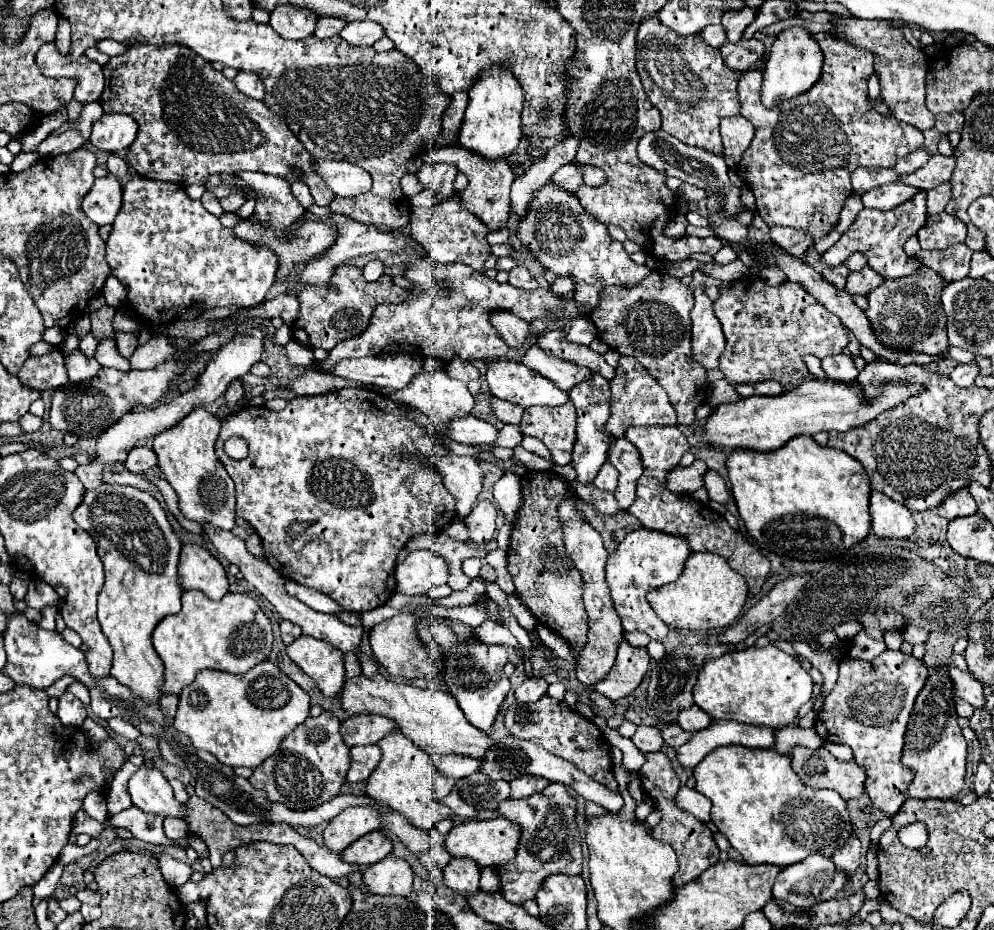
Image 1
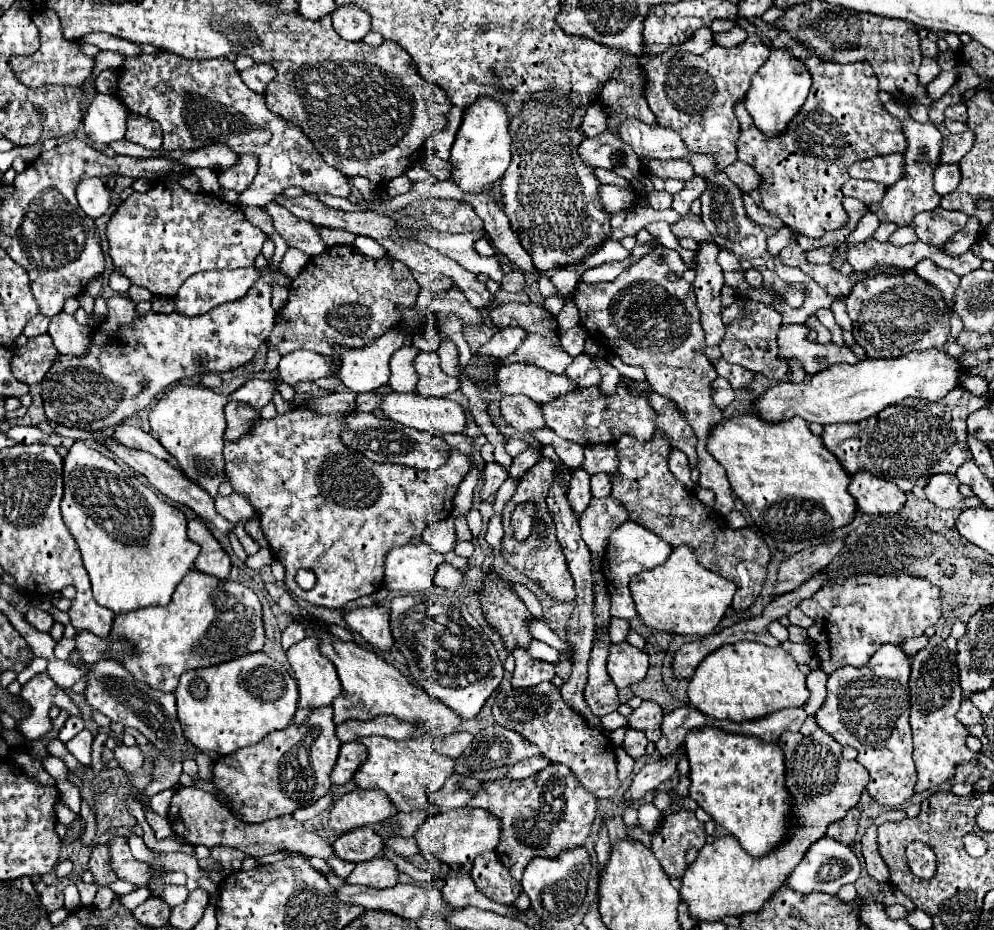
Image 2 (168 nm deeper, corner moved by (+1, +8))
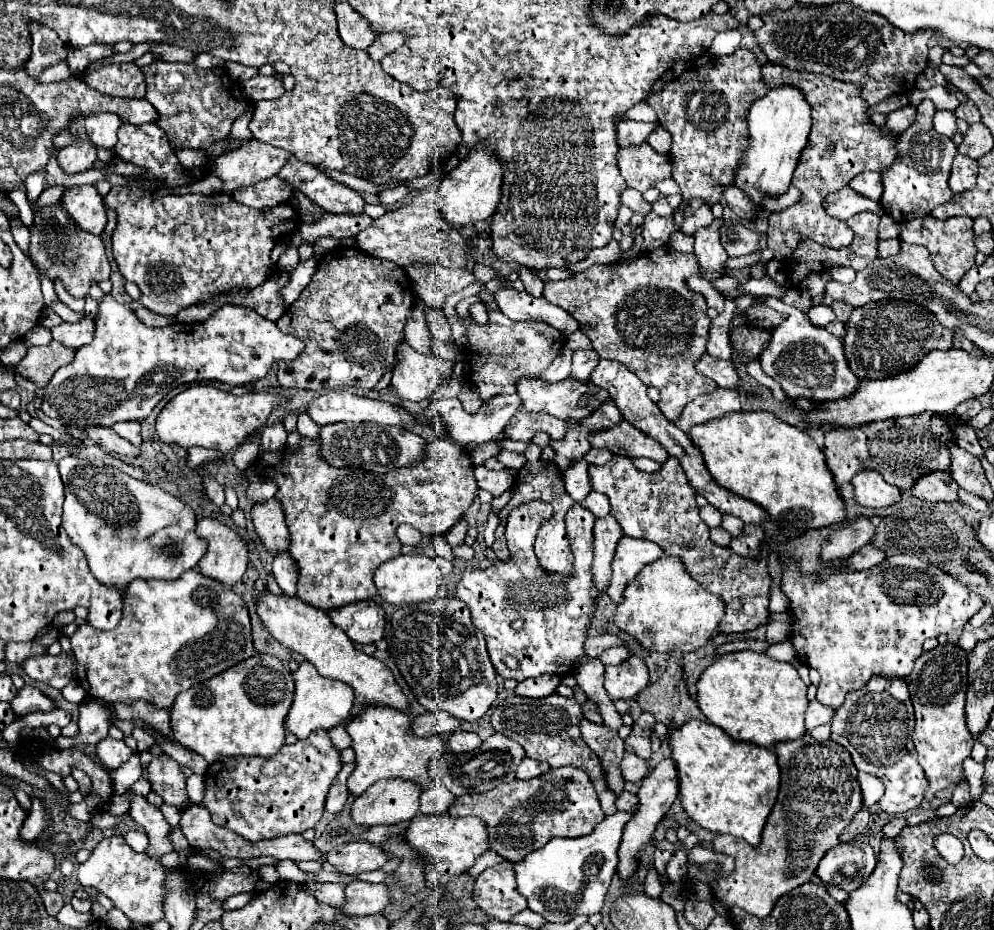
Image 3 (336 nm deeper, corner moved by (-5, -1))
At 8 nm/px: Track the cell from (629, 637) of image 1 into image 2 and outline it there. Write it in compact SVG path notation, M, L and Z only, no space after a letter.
M613 618L611 620L611 628L609 628L609 638L611 642L623 642L629 634L631 626L627 620L619 620L619 618Z

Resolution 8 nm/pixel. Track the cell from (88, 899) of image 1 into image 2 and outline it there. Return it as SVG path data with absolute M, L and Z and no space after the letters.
M79 880L77 888L79 888L79 894L81 894L81 904L91 906L91 902L95 898L95 892L97 892L97 886L95 884L85 884L83 880Z

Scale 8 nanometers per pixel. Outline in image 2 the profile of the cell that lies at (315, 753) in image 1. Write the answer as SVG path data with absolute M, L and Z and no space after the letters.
M321 706L315 708L303 724L289 724L283 730L271 732L261 742L241 748L223 760L215 762L213 770L213 784L231 800L231 808L237 810L245 822L265 822L277 816L291 814L297 808L315 804L321 796L331 790L331 772L339 756L341 742L335 736L335 722L333 722L333 708Z

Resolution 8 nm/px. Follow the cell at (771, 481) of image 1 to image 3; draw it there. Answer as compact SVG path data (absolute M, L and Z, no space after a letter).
M727 413L725 417L695 425L689 431L689 439L699 447L711 477L721 487L763 505L763 509L771 513L771 521L777 523L787 537L797 537L803 531L845 519L843 501L821 449L809 433L777 419L773 413Z

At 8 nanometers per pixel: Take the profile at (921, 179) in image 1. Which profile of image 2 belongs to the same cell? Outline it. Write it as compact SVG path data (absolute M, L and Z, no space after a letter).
M967 130L963 134L949 134L943 138L939 164L959 164L959 160L971 150L973 146L973 132Z

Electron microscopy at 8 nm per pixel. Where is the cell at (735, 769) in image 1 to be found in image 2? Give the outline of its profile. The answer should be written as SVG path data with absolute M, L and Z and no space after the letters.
M701 726L689 732L685 748L691 766L689 796L735 836L751 856L767 856L791 838L797 822L793 816L793 796L785 786L785 756L779 744Z

